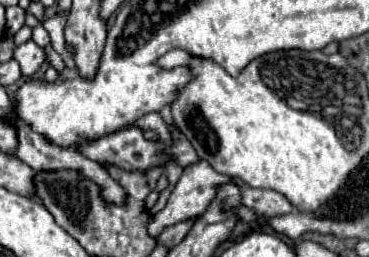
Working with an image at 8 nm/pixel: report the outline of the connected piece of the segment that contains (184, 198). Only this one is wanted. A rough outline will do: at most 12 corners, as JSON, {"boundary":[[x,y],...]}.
{"boundary":[[207,162],[185,168],[165,208],[149,218],[157,238],[167,226],[201,216],[215,186],[229,180]]}

